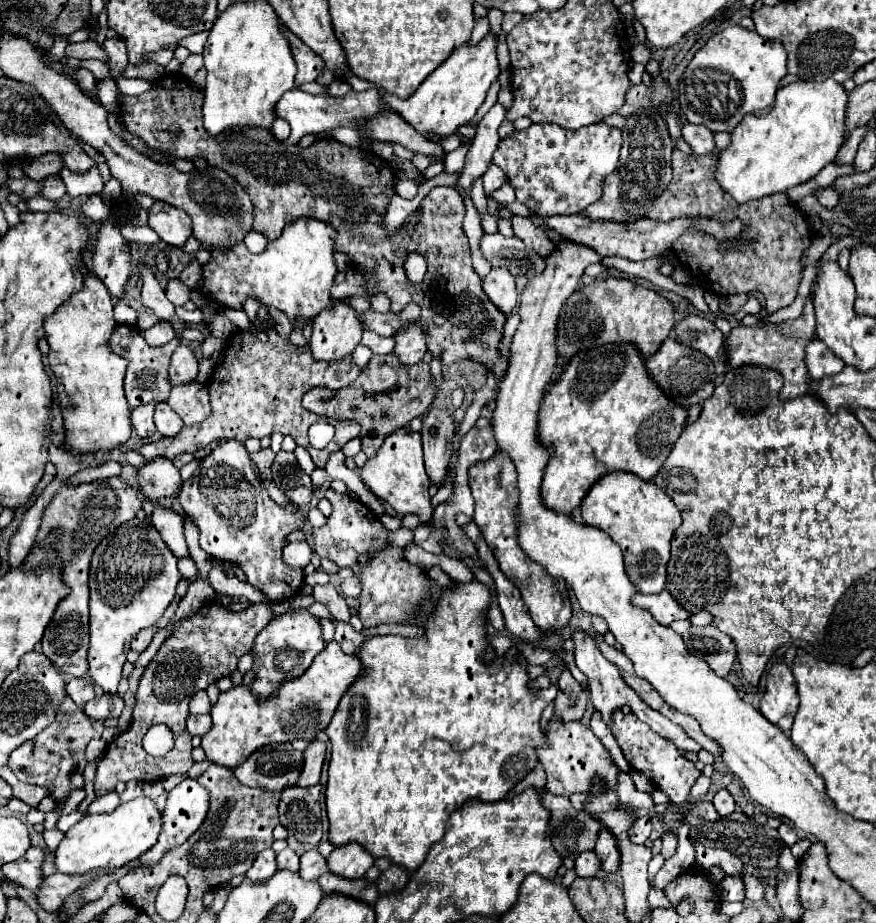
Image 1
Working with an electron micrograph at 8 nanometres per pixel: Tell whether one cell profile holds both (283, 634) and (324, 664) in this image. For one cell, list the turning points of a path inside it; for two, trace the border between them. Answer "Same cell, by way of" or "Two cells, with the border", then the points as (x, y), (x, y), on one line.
Two cells, with the border (250, 687), (251, 691), (258, 698), (271, 696), (282, 682), (293, 680), (303, 675), (313, 664), (315, 657), (326, 647), (326, 643)

